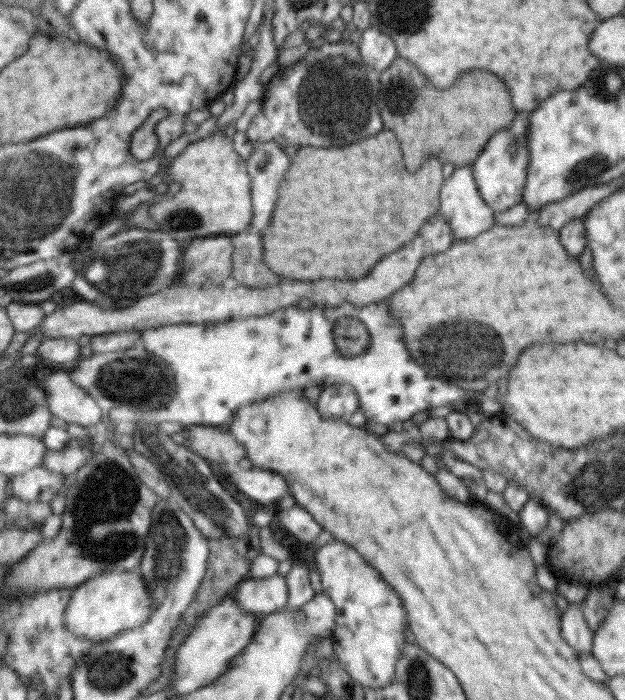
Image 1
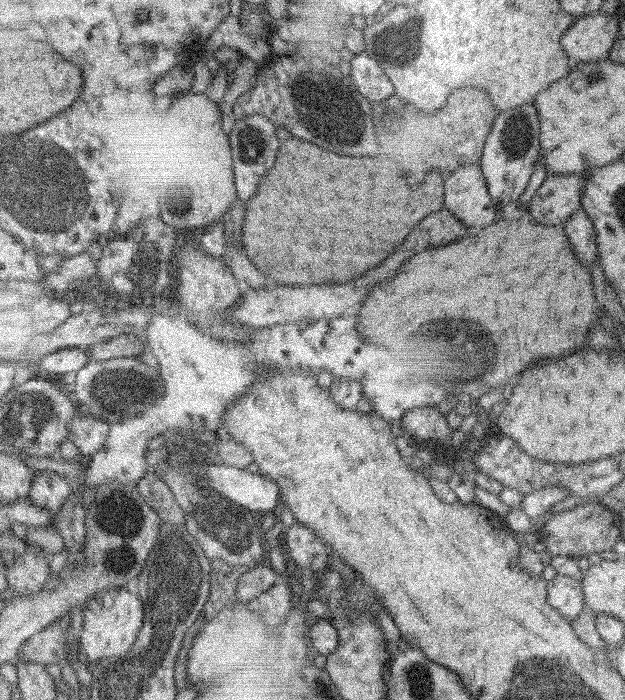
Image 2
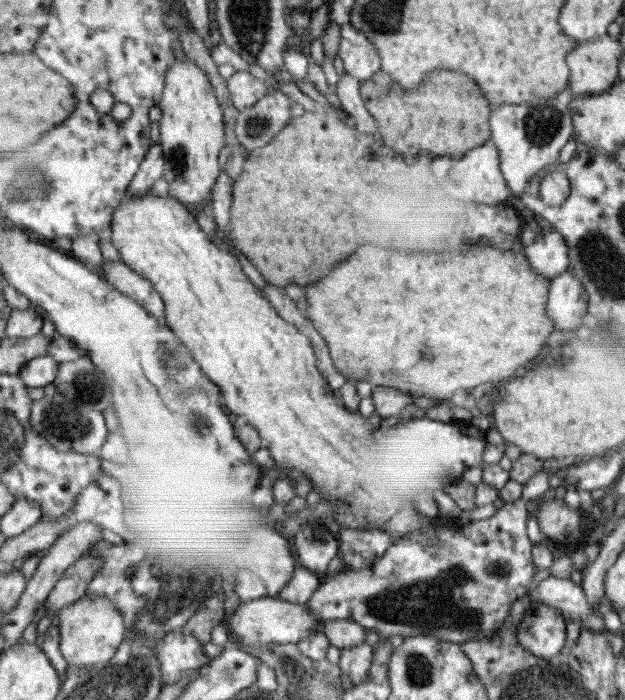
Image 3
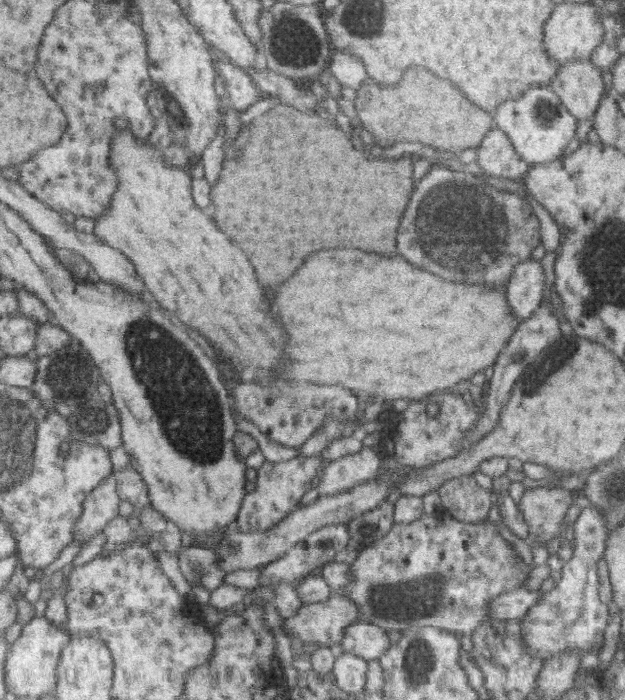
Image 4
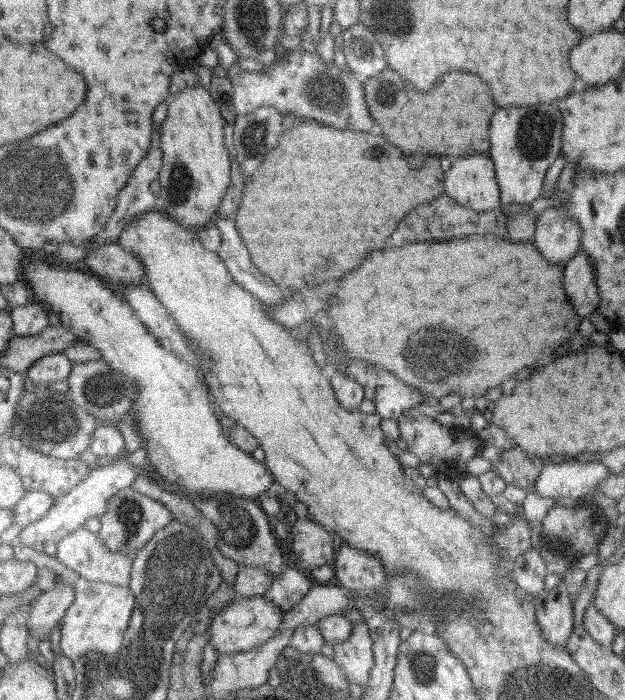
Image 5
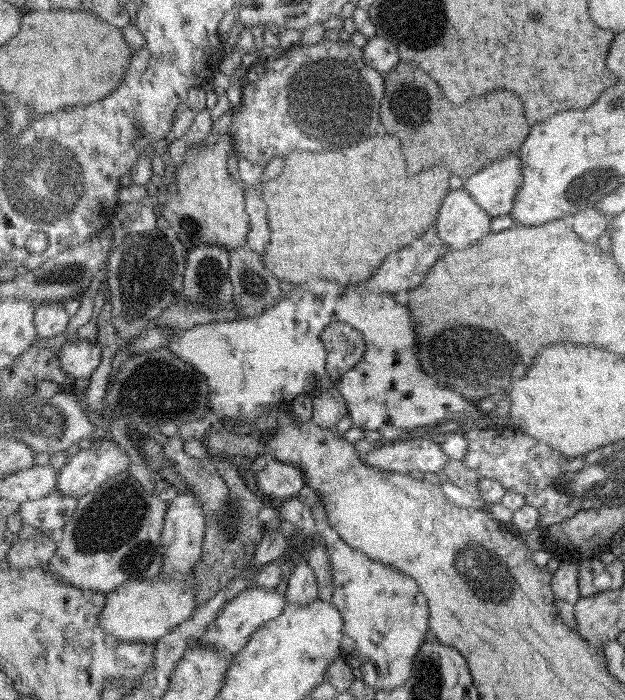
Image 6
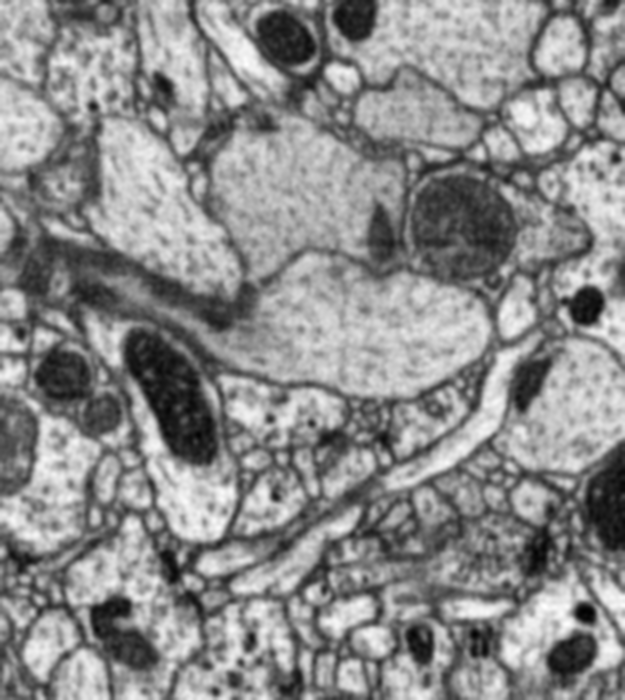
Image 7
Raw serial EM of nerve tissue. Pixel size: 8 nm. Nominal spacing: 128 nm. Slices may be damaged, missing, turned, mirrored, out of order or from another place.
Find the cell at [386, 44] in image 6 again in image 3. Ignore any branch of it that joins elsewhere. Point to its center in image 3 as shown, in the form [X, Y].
[361, 60]

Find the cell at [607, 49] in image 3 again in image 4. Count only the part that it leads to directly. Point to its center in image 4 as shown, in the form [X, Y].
[580, 85]

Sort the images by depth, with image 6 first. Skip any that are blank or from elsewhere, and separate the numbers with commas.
6, 1, 2, 5, 3, 4, 7

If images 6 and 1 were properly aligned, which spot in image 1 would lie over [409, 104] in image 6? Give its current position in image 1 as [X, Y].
[407, 95]

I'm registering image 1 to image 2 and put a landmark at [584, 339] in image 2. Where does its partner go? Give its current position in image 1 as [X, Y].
[577, 339]

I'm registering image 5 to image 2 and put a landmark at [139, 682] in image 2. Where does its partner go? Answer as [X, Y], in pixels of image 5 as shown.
[133, 668]

